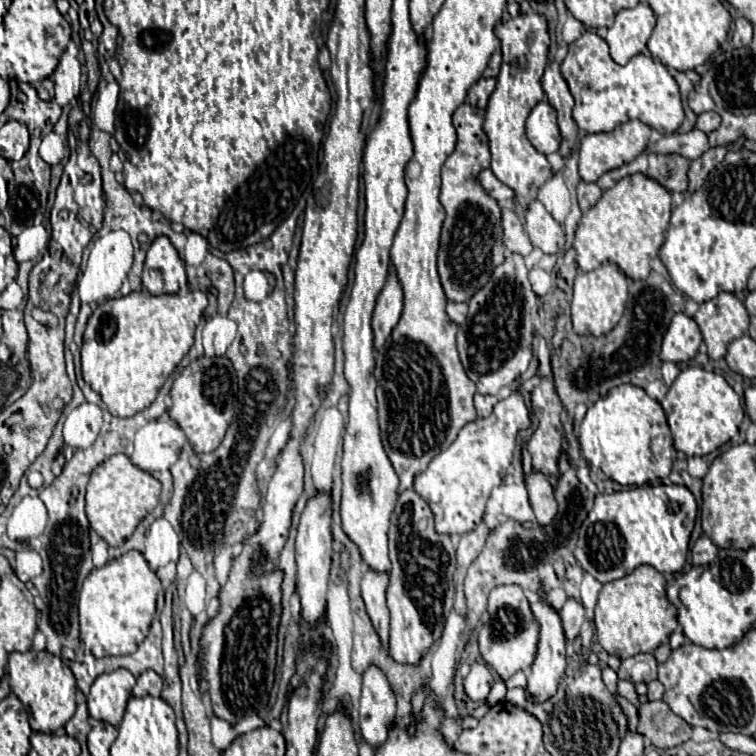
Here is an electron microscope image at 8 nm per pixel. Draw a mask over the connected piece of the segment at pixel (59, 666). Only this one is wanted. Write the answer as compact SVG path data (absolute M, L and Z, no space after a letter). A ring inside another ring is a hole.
M28 650L28 652L12 652L8 662L8 680L12 692L18 700L26 706L30 716L30 726L36 732L52 734L54 730L62 728L76 710L76 680L72 670L54 654L42 650Z

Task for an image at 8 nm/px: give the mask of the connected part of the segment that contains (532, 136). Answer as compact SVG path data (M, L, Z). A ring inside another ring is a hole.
M542 100L532 108L526 120L526 136L532 142L532 146L546 156L558 150L562 138L556 122L556 112L554 108L550 108L548 100Z

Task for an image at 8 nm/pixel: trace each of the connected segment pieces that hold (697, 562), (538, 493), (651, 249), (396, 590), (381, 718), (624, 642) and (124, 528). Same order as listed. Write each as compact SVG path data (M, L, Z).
M700 536L692 548L692 562L694 566L708 566L716 560L719 548L708 538L708 536Z
M532 470L526 476L526 488L528 488L528 496L530 496L536 522L540 526L550 524L556 512L556 500L552 494L552 484L548 482L548 476L538 470Z
M634 174L618 180L616 186L606 190L598 204L582 216L576 228L574 250L580 270L590 272L604 262L614 262L630 280L646 280L650 274L650 260L656 258L664 242L672 208L670 202L672 194L648 176Z
M404 490L390 522L390 584L388 584L388 608L390 608L390 656L400 664L420 664L430 646L442 636L446 618L454 604L454 546L450 536L442 536L434 530L434 516L430 506L414 492Z
M368 668L362 680L360 696L360 730L362 738L378 748L386 738L396 716L396 698L390 692L390 682L378 668Z
M648 564L638 566L632 574L620 580L604 584L594 614L598 644L608 654L616 654L622 660L642 652L654 652L660 644L668 642L670 634L678 626L678 610L666 598L666 578Z
M116 454L94 468L86 488L86 516L92 530L108 546L124 546L144 516L160 502L160 482L130 462L128 456Z

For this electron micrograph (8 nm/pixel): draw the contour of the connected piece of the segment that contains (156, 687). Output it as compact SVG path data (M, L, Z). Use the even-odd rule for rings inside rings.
M143 672L142 676L136 679L136 684L132 690L135 697L144 697L146 695L159 697L163 688L163 679L156 672Z

